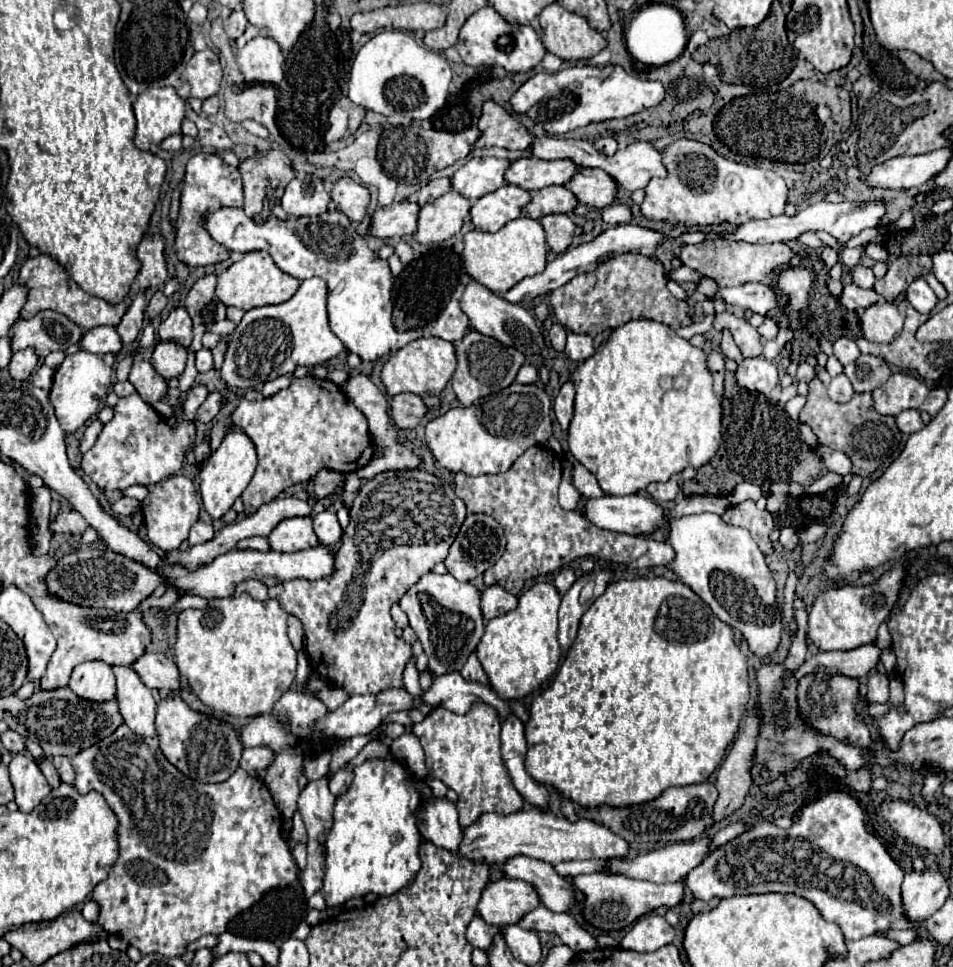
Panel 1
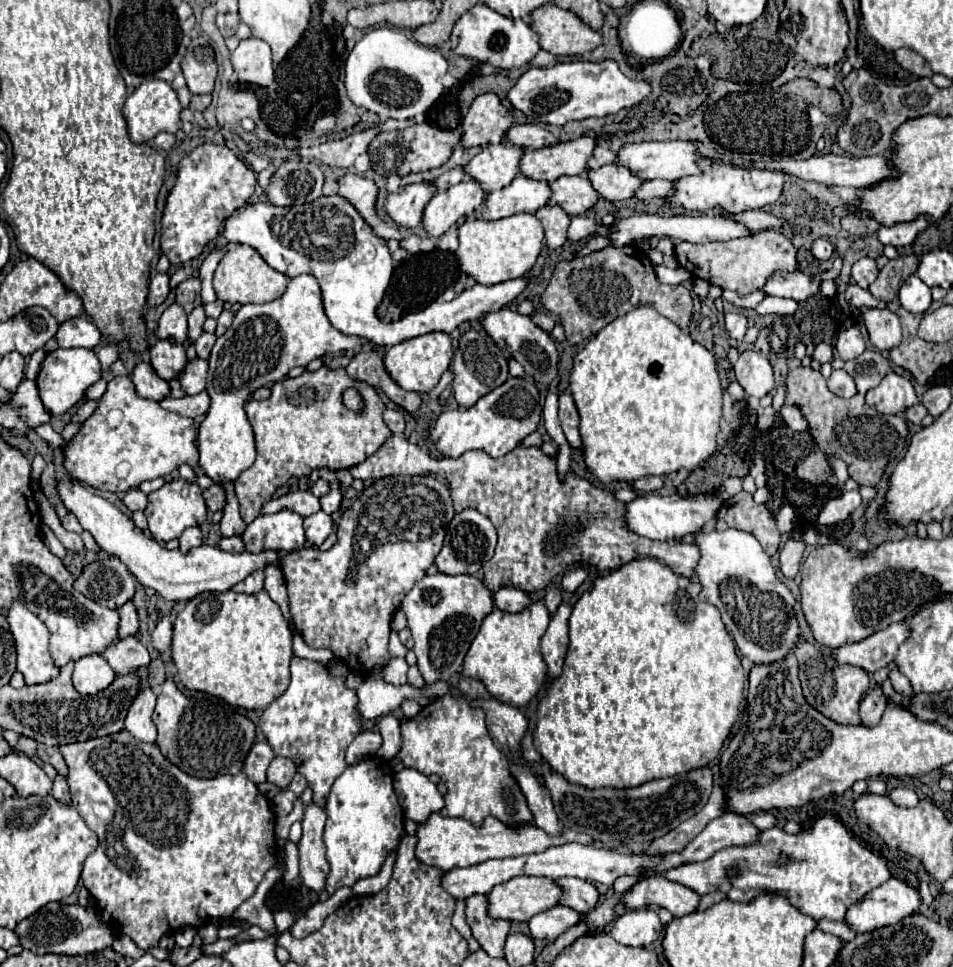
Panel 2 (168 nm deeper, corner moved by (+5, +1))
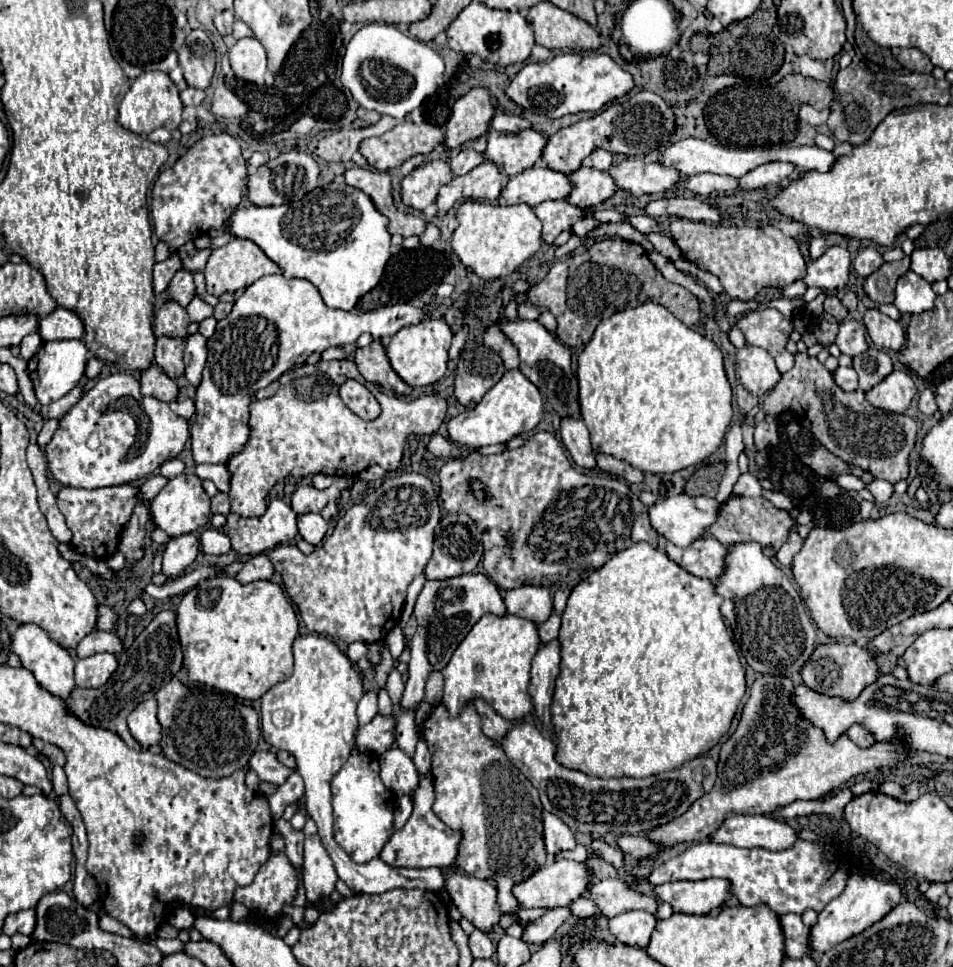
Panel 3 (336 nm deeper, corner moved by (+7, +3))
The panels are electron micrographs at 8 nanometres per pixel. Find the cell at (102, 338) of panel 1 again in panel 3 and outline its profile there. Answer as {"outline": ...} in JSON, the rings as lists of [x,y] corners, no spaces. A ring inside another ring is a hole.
{"outline":[[[56,307],[50,315],[38,321],[38,333],[44,341],[80,339],[84,335],[84,325],[76,313]]]}

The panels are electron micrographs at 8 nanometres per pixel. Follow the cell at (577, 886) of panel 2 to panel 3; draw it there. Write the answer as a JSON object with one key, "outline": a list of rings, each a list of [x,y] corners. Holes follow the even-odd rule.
{"outline":[[[606,879],[598,883],[590,883],[588,889],[592,899],[596,899],[596,905],[604,911],[608,919],[632,909],[642,909],[654,915],[660,905],[660,901],[654,895],[636,891],[624,879]]]}

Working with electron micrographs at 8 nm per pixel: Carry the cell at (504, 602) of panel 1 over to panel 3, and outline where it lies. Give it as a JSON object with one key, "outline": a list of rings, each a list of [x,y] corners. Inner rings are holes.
{"outline":[[[516,587],[506,591],[504,595],[506,607],[510,615],[528,619],[538,627],[552,615],[552,597],[546,587]]]}

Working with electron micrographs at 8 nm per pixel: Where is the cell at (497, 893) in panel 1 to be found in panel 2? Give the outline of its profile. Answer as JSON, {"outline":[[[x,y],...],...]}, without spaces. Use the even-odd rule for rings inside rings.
{"outline":[[[514,877],[496,885],[488,897],[488,915],[492,919],[528,921],[532,915],[558,903],[562,889],[548,877]]]}

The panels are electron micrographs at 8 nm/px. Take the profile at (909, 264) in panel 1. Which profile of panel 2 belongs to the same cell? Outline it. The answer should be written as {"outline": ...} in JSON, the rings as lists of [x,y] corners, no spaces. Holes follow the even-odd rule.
{"outline":[[[906,255],[906,257],[898,257],[892,259],[884,265],[884,269],[880,271],[878,279],[870,285],[870,293],[880,299],[880,301],[892,301],[898,297],[898,289],[902,287],[902,283],[918,269],[920,259],[916,255]]]}

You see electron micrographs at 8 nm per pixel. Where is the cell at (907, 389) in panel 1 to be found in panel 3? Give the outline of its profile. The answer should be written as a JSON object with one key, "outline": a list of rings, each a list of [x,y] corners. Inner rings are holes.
{"outline":[[[892,371],[882,383],[870,389],[866,393],[866,399],[880,409],[892,411],[892,413],[906,413],[912,399],[916,395],[916,385],[904,371]]]}

